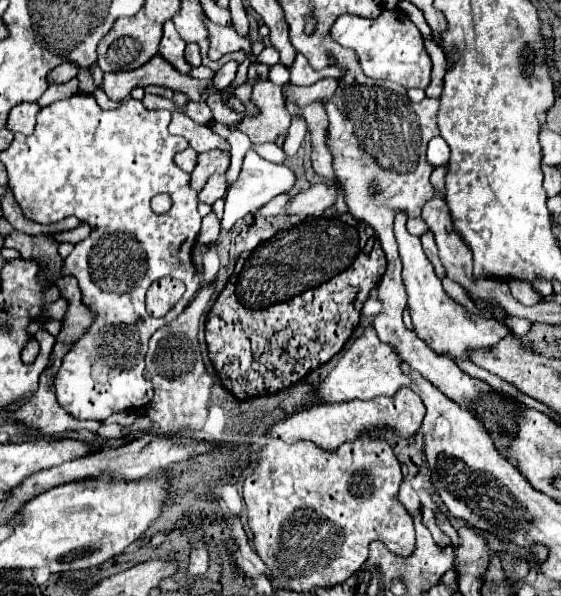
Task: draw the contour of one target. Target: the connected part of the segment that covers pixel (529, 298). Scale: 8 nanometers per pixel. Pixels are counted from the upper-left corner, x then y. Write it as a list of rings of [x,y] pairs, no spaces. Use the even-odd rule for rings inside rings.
[[[510,282],[510,290],[512,290],[514,298],[516,298],[518,302],[526,304],[526,306],[538,304],[538,302],[542,302],[542,298],[544,298],[534,286],[530,286],[530,284],[526,284],[526,282]]]

